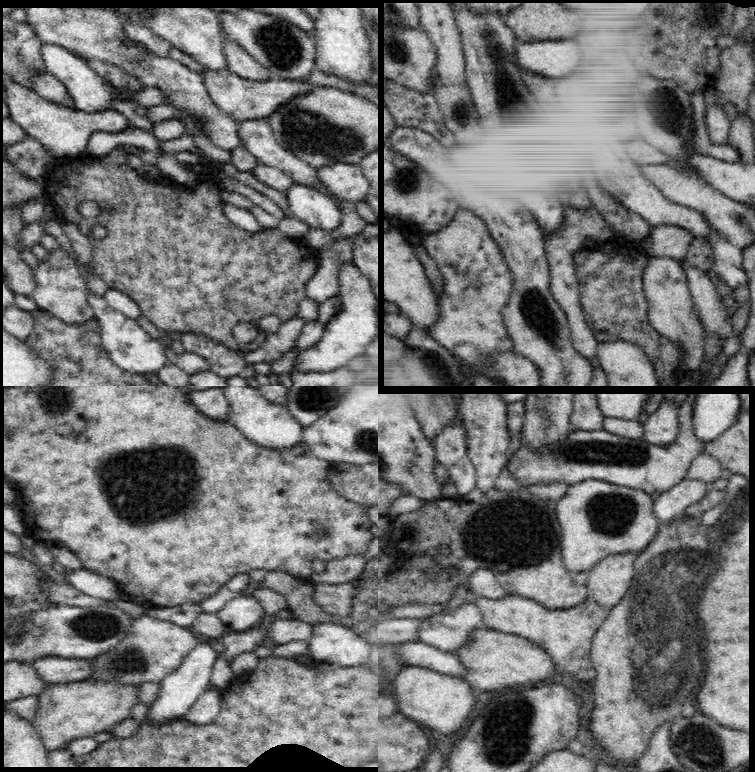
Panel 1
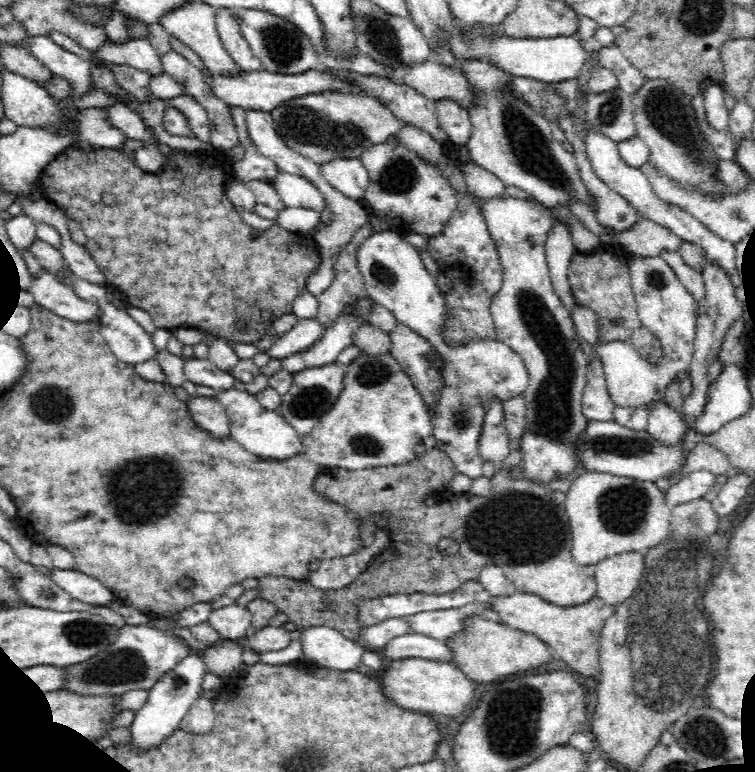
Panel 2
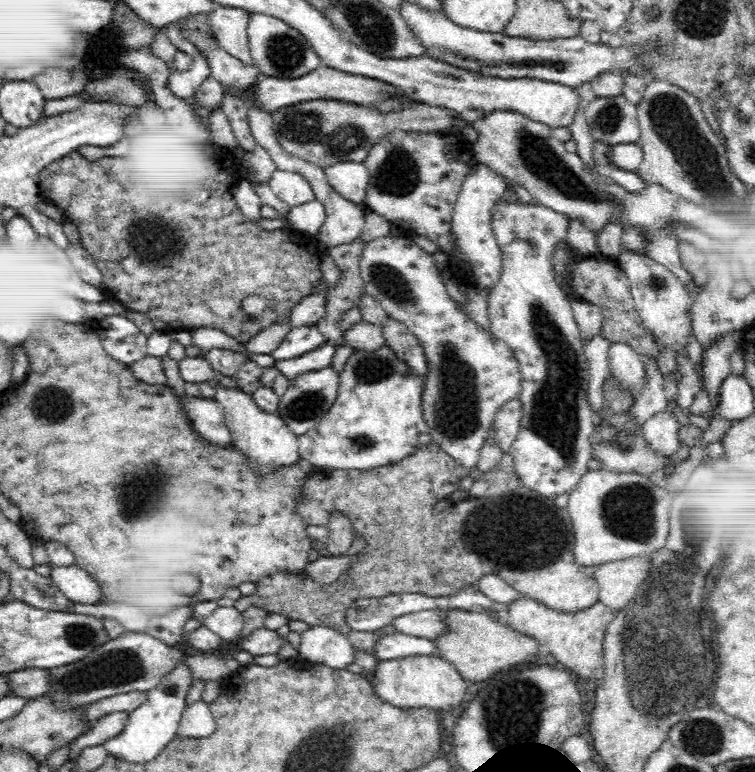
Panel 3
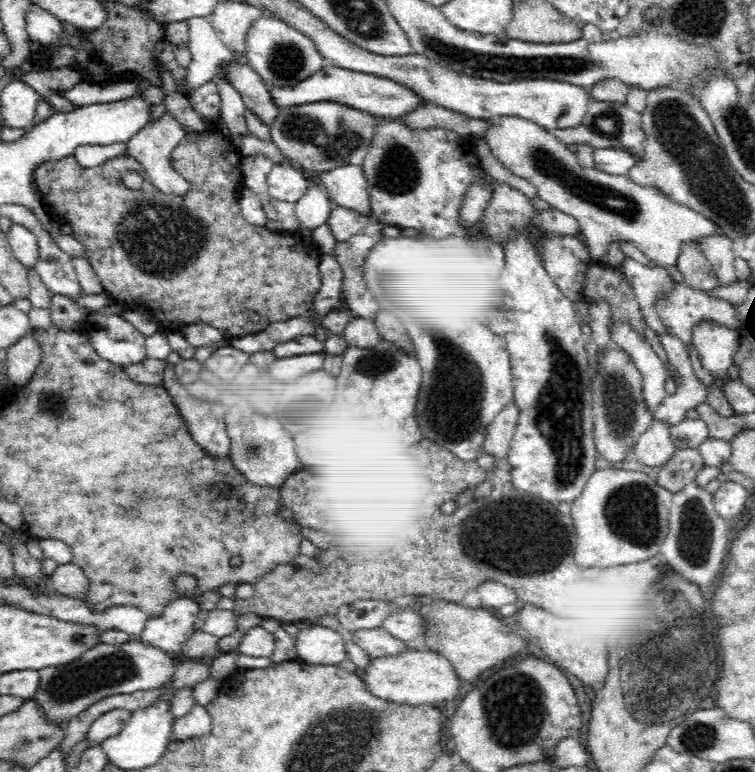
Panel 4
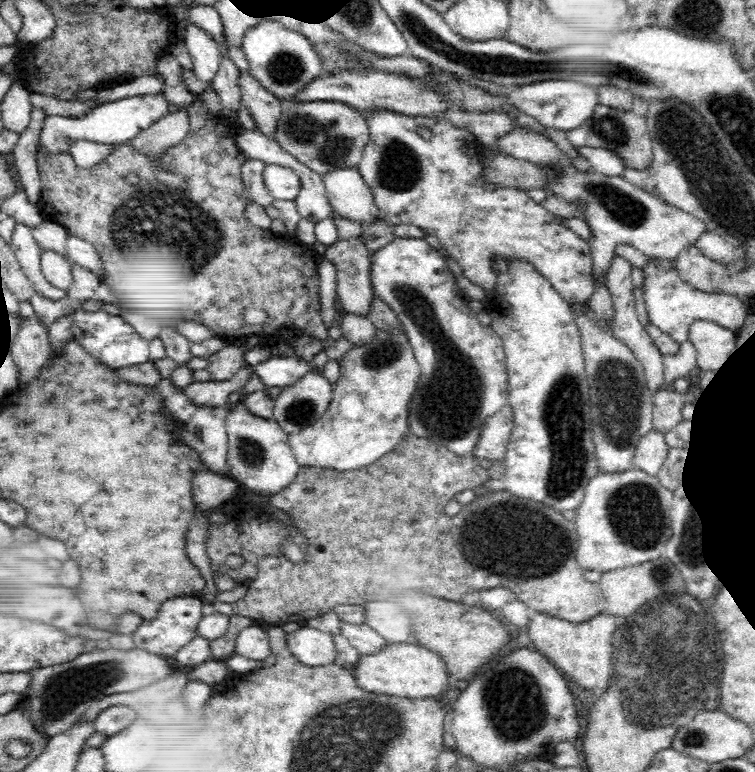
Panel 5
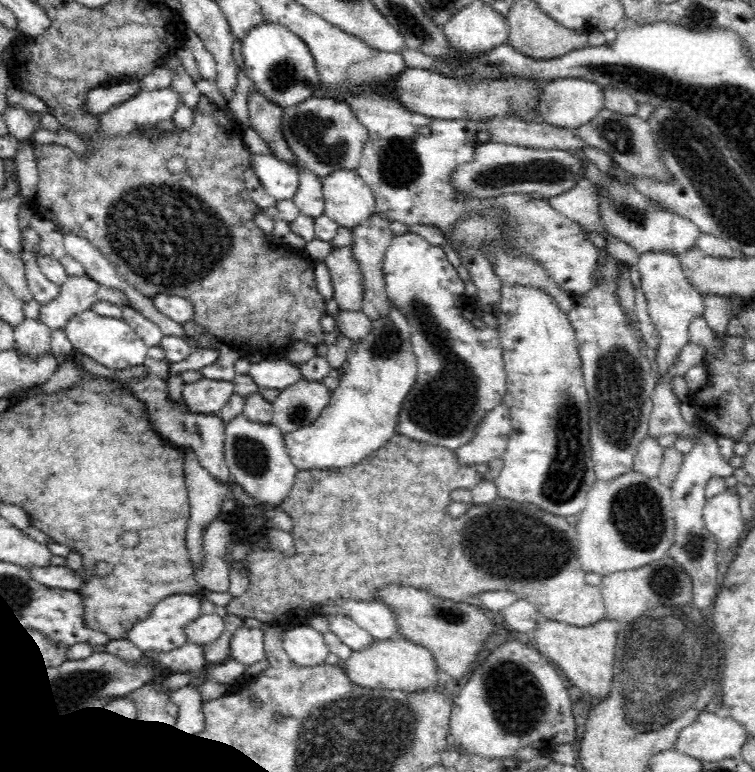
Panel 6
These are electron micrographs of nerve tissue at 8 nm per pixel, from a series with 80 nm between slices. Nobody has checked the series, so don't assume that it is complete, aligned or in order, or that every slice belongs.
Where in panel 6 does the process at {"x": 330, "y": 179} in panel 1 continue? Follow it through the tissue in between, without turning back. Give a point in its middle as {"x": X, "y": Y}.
{"x": 349, "y": 202}

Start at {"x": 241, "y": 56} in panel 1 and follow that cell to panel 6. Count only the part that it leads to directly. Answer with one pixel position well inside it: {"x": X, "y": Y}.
{"x": 243, "y": 14}

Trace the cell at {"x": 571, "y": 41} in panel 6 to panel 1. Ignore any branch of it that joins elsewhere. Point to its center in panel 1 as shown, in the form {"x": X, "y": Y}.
{"x": 538, "y": 19}

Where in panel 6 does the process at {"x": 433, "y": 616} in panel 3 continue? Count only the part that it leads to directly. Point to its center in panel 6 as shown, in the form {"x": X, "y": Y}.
{"x": 375, "y": 617}

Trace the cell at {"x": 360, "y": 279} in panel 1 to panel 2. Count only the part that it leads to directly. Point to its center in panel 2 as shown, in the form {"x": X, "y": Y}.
{"x": 339, "y": 336}

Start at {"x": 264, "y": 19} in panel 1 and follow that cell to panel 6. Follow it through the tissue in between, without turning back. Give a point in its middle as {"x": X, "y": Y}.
{"x": 280, "y": 64}

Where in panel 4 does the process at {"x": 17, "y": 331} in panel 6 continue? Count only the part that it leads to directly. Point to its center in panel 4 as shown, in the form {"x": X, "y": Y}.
{"x": 22, "y": 359}

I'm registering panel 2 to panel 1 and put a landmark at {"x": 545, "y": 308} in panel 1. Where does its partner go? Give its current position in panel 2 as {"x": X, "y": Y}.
{"x": 539, "y": 305}

